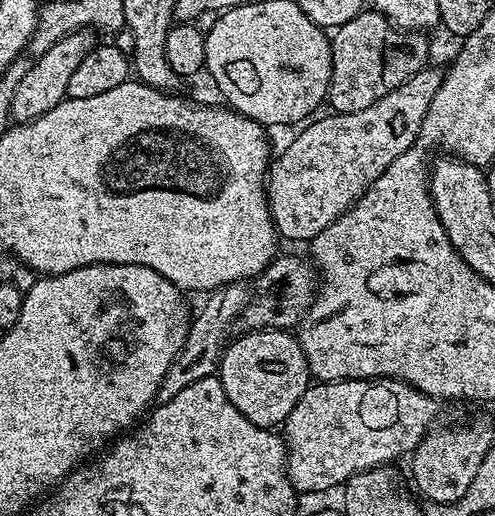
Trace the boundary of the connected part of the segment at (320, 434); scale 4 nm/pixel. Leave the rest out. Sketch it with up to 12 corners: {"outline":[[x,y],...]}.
{"outline":[[401,380],[310,383],[285,420],[298,494],[408,457],[432,396]]}

